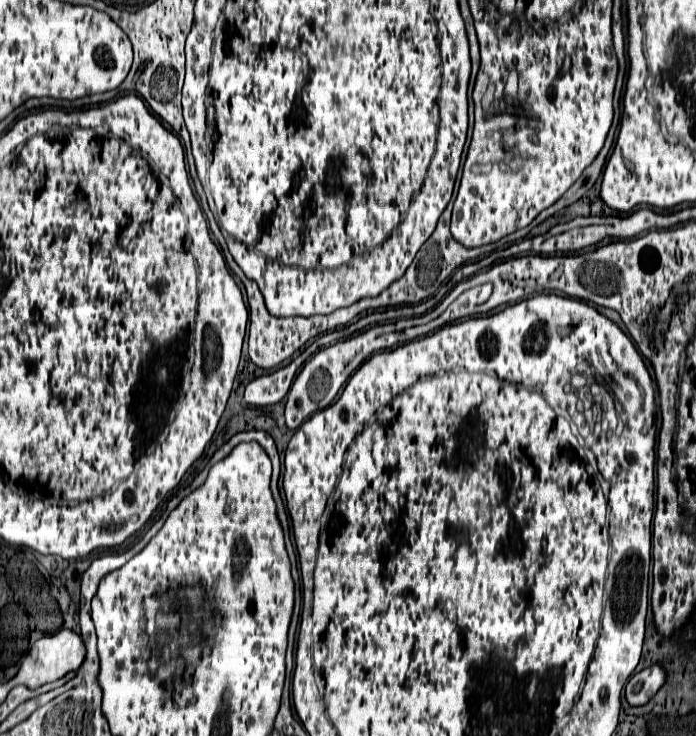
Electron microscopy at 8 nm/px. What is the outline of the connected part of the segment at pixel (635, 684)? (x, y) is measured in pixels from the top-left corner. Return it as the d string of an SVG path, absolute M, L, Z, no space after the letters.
M659 663L635 673L625 687L627 703L629 705L645 705L663 687L665 679L667 679L667 671Z

